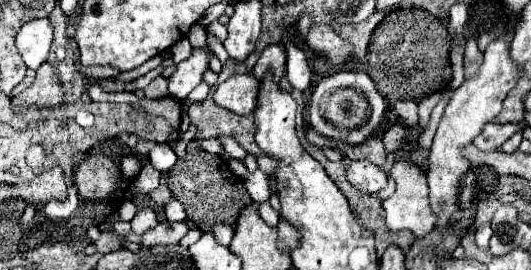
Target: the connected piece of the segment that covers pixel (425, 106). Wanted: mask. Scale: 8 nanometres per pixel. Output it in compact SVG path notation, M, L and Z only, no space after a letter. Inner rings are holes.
M441 92L431 94L431 96L427 96L427 98L423 98L423 100L419 102L419 126L425 126L431 110L433 110L433 106L435 106L439 100L441 100Z

